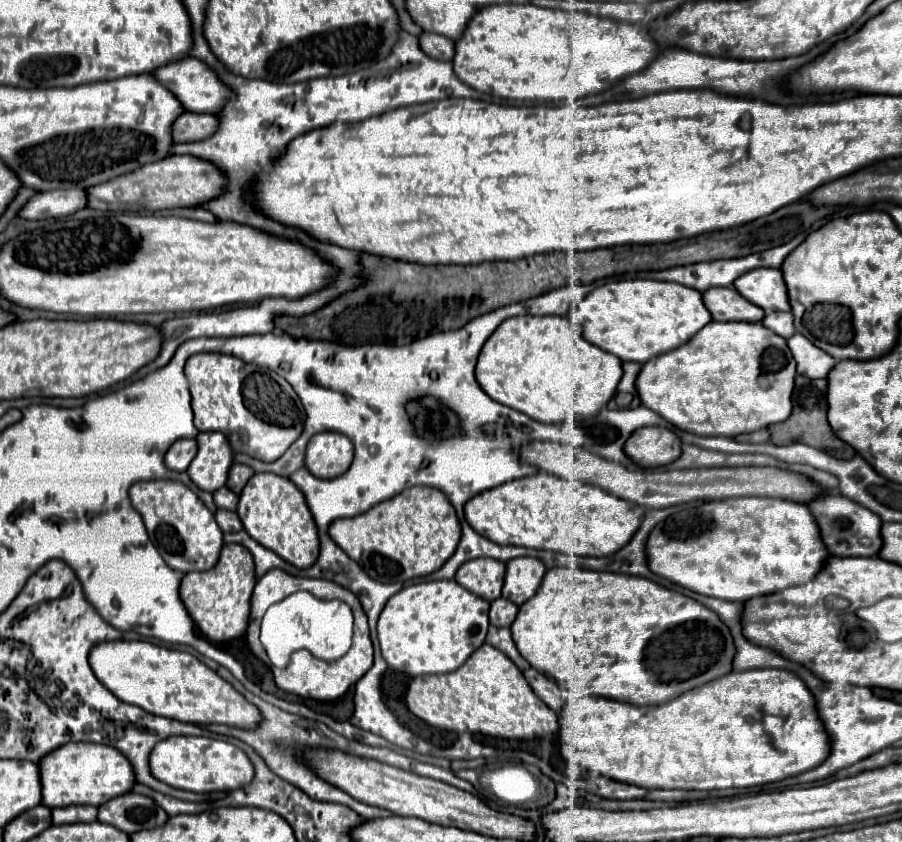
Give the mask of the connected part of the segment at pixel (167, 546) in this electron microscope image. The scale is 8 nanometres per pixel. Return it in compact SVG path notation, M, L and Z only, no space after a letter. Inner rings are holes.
M149 480L135 482L129 488L133 508L143 516L151 542L157 546L163 560L183 574L193 570L211 570L225 546L223 532L215 522L213 512L199 500L199 496L177 480Z

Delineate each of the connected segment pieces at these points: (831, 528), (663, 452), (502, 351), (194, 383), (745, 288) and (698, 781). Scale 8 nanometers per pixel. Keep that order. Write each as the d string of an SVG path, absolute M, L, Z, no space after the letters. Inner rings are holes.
M829 494L823 498L817 498L813 502L807 504L813 512L813 516L817 518L817 524L821 528L821 538L825 542L825 546L829 548L829 552L833 556L877 556L881 546L883 546L883 538L881 538L881 520L877 514L873 514L871 510L855 504L853 500L841 496L841 494Z
M645 426L629 436L623 450L641 468L661 468L681 456L681 442L669 428Z
M567 316L507 318L485 342L475 376L497 402L543 424L577 422L595 416L617 392L621 360L589 344Z
M193 354L185 364L191 390L191 408L199 432L223 432L233 452L243 452L263 462L275 462L301 436L305 410L295 390L269 368L241 362L229 354Z
M755 268L751 272L745 272L733 282L733 286L741 296L745 296L749 302L757 304L765 312L791 310L785 280L781 270L777 268Z
M745 670L745 672L729 672L701 688L693 688L667 704L659 706L631 706L627 702L617 702L609 698L593 698L585 696L575 700L573 704L565 704L561 710L561 752L567 762L575 762L589 772L599 772L613 780L635 784L643 788L681 788L681 790L717 790L717 788L747 788L747 786L761 786L769 782L779 782L789 776L797 776L801 772L817 768L829 756L829 734L825 732L821 718L817 716L817 704L813 694L805 686L805 682L787 670Z

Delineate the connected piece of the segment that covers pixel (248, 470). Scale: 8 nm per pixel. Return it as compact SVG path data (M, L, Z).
M233 464L229 470L229 480L227 480L227 488L231 488L233 492L241 494L241 490L245 488L245 484L249 482L249 478L253 476L253 468L245 466L245 464Z

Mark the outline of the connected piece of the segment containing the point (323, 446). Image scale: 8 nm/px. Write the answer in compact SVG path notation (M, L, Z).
M321 432L307 444L305 466L317 478L337 478L349 470L353 456L353 444L345 434Z

